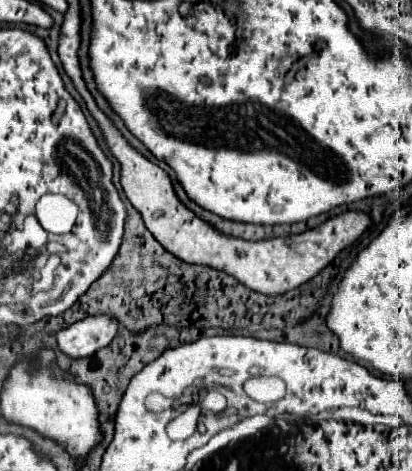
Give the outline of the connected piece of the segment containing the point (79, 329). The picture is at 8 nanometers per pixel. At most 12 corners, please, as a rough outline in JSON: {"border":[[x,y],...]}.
{"border":[[110,314],[86,316],[56,332],[62,352],[82,358],[108,346]]}

